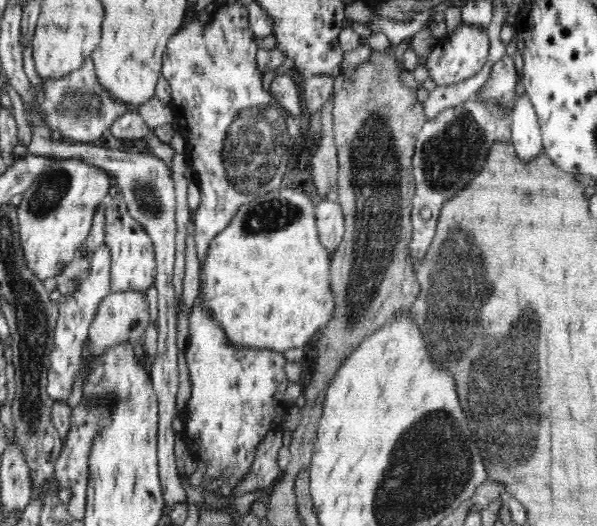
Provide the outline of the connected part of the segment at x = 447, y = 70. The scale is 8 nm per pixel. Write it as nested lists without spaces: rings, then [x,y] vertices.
[[[461,23],[451,35],[447,35],[441,44],[438,44],[428,54],[426,60],[429,67],[429,79],[437,85],[449,85],[461,82],[473,76],[483,68],[489,54],[489,36],[485,29]]]

